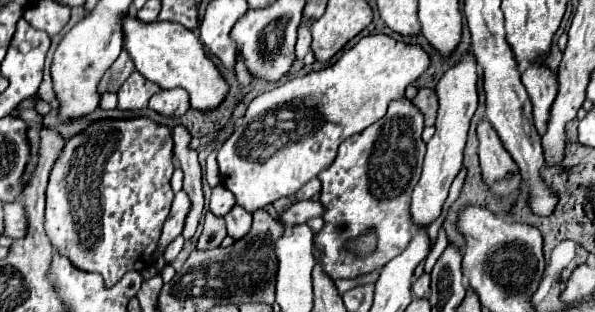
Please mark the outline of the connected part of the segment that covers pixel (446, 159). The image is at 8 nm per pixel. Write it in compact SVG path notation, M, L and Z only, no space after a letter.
M466 51L458 63L454 63L436 83L436 97L438 97L438 115L436 115L436 133L428 141L428 151L424 159L424 169L418 185L412 193L412 207L410 213L416 225L430 225L442 211L442 205L448 197L448 189L462 167L462 155L466 147L466 135L470 127L470 119L478 107L478 67L472 51Z

